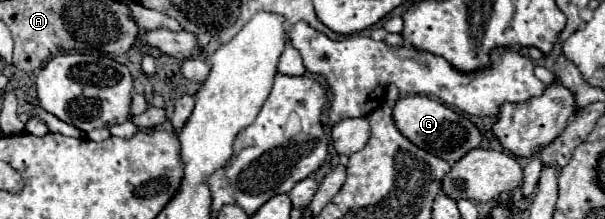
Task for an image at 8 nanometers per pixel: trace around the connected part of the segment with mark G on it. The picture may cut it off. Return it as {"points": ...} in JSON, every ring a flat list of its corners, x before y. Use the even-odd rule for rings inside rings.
{"points":[[402,96,394,106,394,122,410,142,450,164,458,162,466,152,482,144,482,134,472,120,428,96]]}

